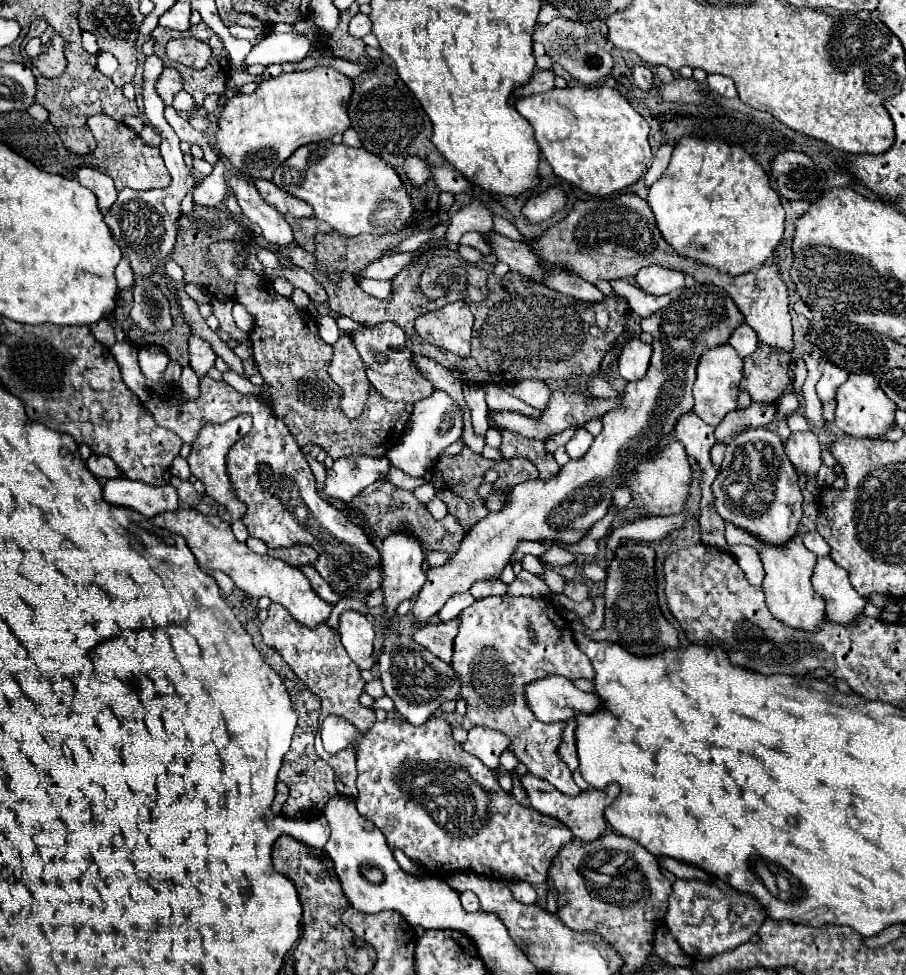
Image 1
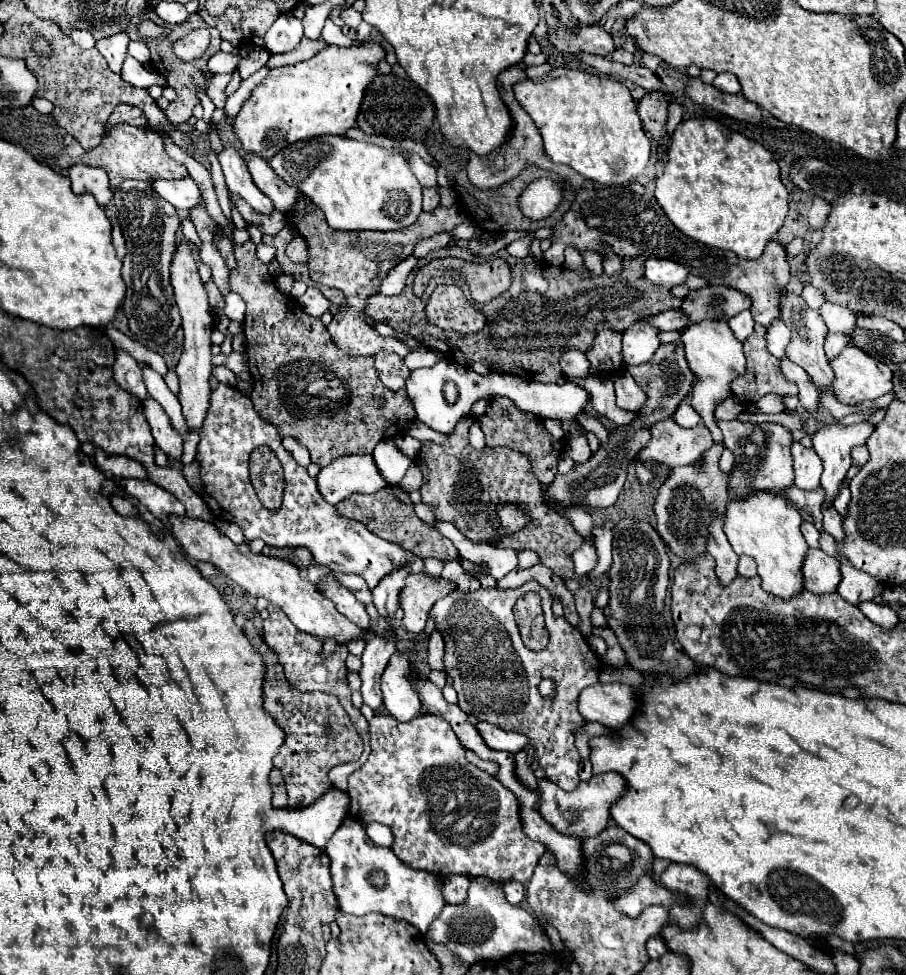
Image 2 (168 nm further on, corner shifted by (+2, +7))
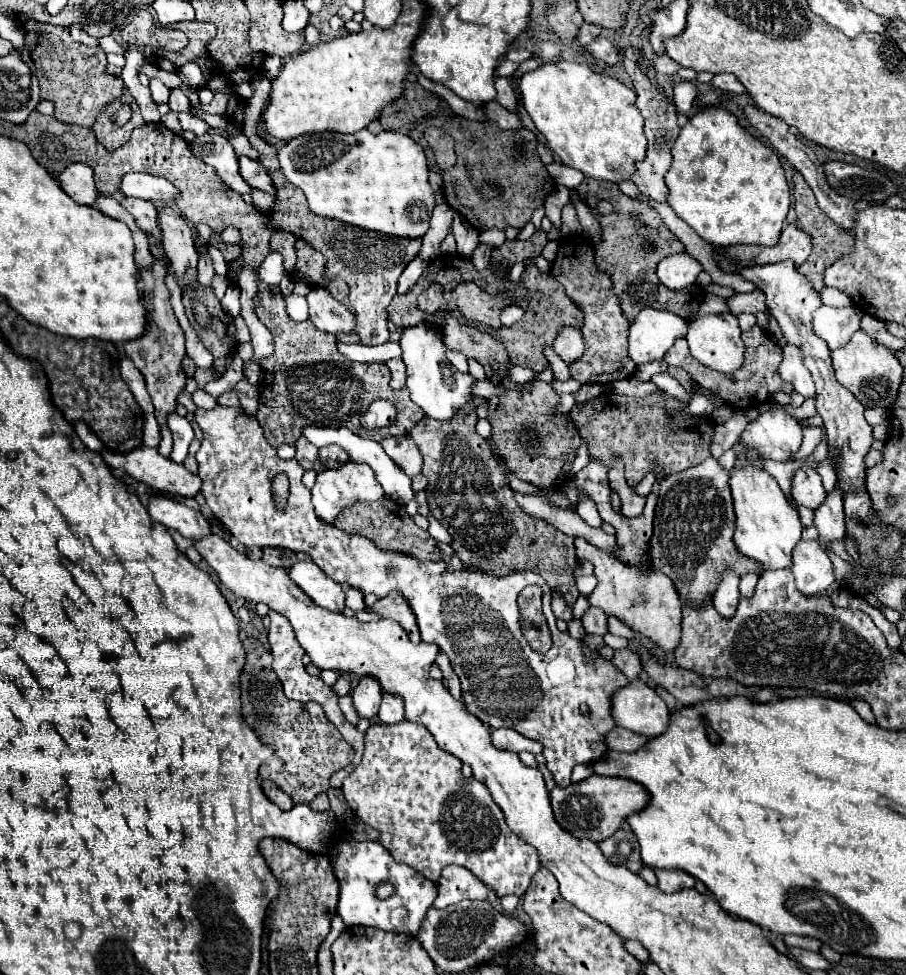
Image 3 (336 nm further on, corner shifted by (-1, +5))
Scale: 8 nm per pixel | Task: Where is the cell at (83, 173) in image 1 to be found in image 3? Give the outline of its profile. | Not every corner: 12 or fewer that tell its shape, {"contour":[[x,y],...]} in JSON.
{"contour":[[73,163],[57,181],[75,203],[95,205],[93,171]]}

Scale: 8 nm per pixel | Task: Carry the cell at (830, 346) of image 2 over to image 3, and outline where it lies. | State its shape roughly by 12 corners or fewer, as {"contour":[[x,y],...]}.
{"contour":[[821,305],[815,335],[839,349],[859,329],[863,311]]}

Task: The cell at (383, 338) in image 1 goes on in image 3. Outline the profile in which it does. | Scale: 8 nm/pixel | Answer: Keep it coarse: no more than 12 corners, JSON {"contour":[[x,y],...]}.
{"contour":[[389,359],[391,387],[405,387],[405,367],[401,359]]}

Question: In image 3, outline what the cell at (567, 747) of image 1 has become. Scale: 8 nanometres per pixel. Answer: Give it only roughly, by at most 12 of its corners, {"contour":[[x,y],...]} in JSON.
{"contour":[[615,727],[605,737],[609,749],[633,753],[647,741],[639,733]]}

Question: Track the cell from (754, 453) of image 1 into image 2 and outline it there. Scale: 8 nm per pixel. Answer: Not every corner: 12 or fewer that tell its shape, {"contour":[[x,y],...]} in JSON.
{"contour":[[718,421],[732,499],[792,487],[792,435]]}

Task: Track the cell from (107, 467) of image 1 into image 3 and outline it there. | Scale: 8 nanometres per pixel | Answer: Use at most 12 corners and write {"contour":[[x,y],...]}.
{"contour":[[157,447],[127,455],[103,451],[109,467],[175,497],[195,497],[201,479],[159,455]]}

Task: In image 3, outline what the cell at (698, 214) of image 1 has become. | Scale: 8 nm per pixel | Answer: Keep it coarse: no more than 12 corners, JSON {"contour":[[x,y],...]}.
{"contour":[[723,107],[693,115],[665,173],[713,245],[775,245],[791,193]]}

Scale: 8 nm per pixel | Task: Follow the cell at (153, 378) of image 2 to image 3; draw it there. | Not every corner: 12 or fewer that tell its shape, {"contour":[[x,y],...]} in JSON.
{"contour":[[175,411],[167,425],[173,433],[173,451],[169,457],[183,463],[193,429],[185,417]]}

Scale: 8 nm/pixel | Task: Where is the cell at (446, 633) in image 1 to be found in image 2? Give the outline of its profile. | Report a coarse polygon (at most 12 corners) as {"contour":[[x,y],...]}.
{"contour":[[434,629],[428,637],[430,669],[444,669],[444,641]]}

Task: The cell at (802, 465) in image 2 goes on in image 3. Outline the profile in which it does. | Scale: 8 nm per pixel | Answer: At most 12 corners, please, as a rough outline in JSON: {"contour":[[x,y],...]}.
{"contour":[[811,467],[795,473],[791,495],[813,509],[827,497],[819,473]]}

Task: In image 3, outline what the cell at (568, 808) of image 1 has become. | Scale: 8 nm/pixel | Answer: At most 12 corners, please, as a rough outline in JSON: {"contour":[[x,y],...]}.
{"contour":[[591,775],[555,787],[557,823],[601,843],[647,807],[647,789]]}

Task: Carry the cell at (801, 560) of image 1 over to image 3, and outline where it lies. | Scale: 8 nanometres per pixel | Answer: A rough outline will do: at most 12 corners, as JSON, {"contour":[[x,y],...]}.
{"contour":[[755,451],[731,469],[735,545],[765,569],[791,567],[799,513]]}

